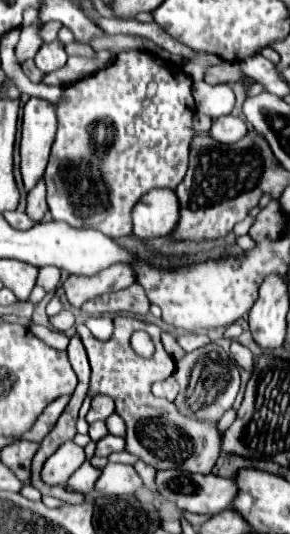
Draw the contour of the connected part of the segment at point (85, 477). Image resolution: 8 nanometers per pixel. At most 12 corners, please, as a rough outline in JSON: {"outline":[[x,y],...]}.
{"outline":[[85,460],[67,480],[67,486],[91,494],[101,468]]}

